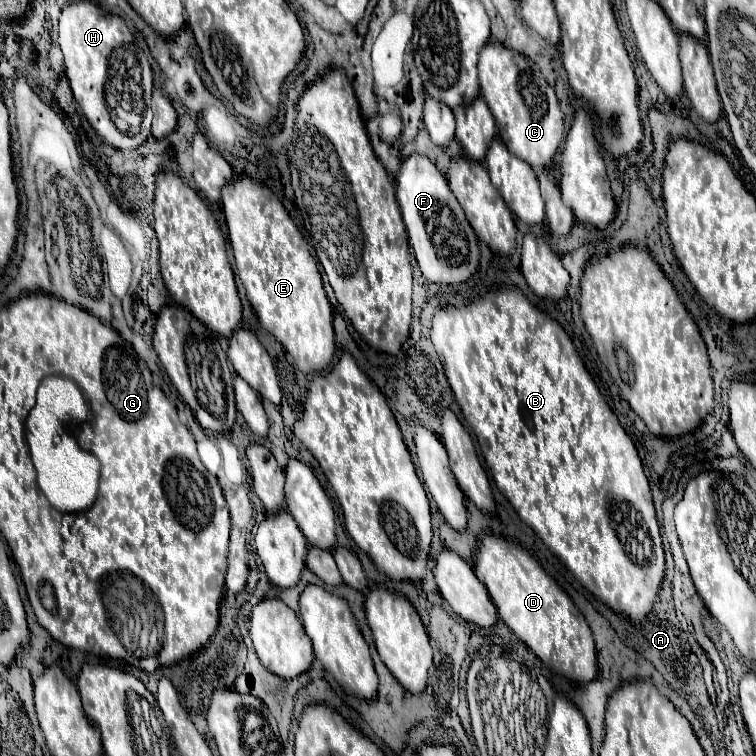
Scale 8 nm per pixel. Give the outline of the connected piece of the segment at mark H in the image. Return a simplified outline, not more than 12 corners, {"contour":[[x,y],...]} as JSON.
{"contour":[[93,1],[61,11],[65,73],[93,129],[135,149],[105,101],[109,55],[135,41],[119,15]]}

